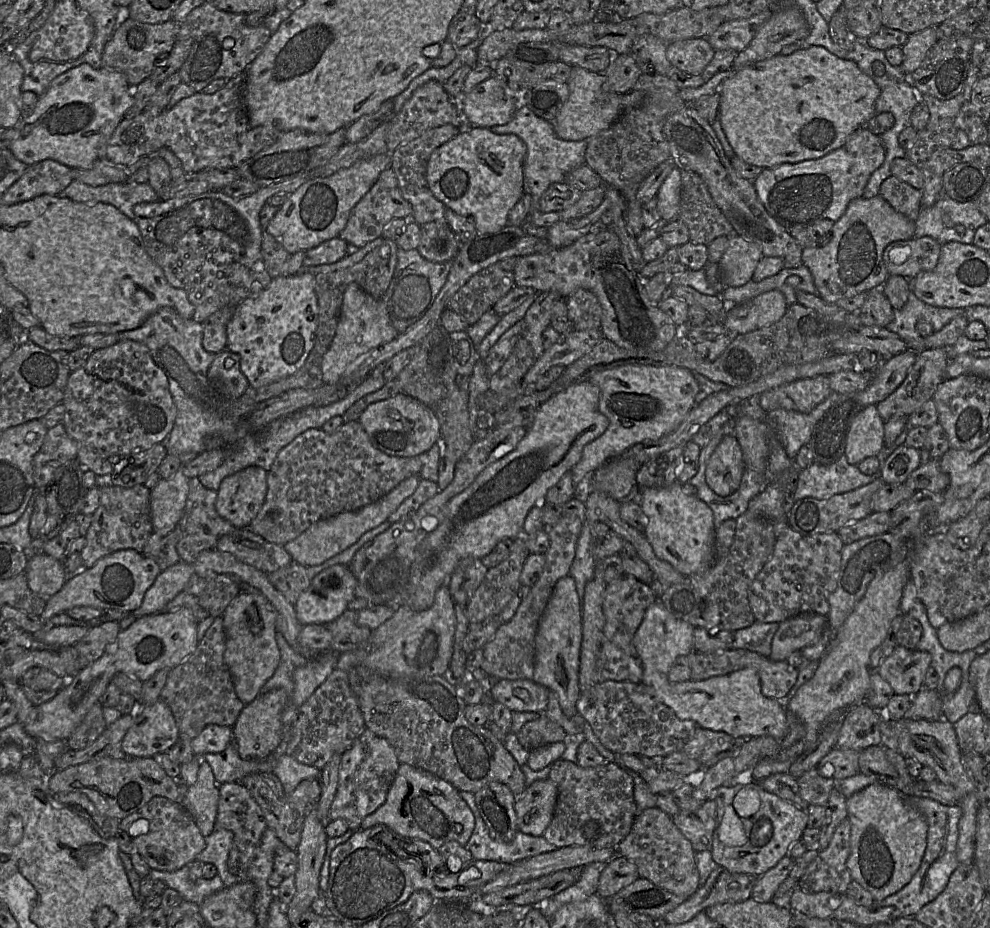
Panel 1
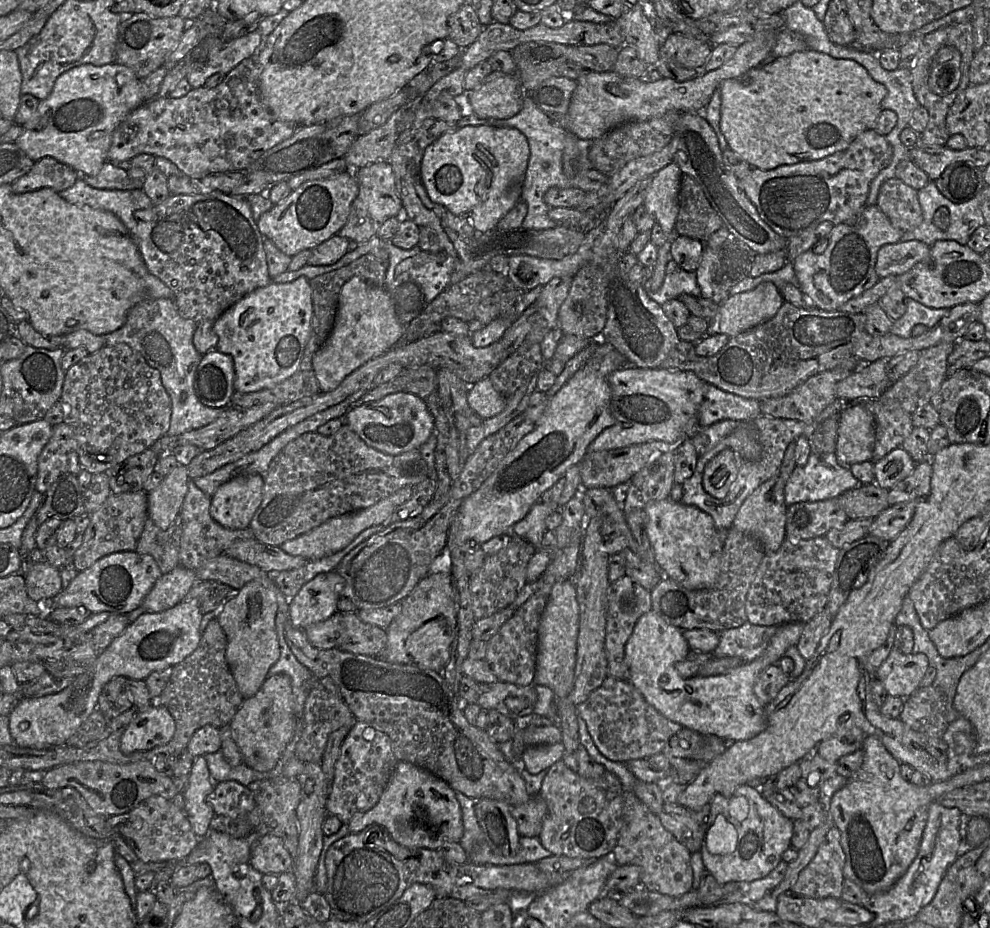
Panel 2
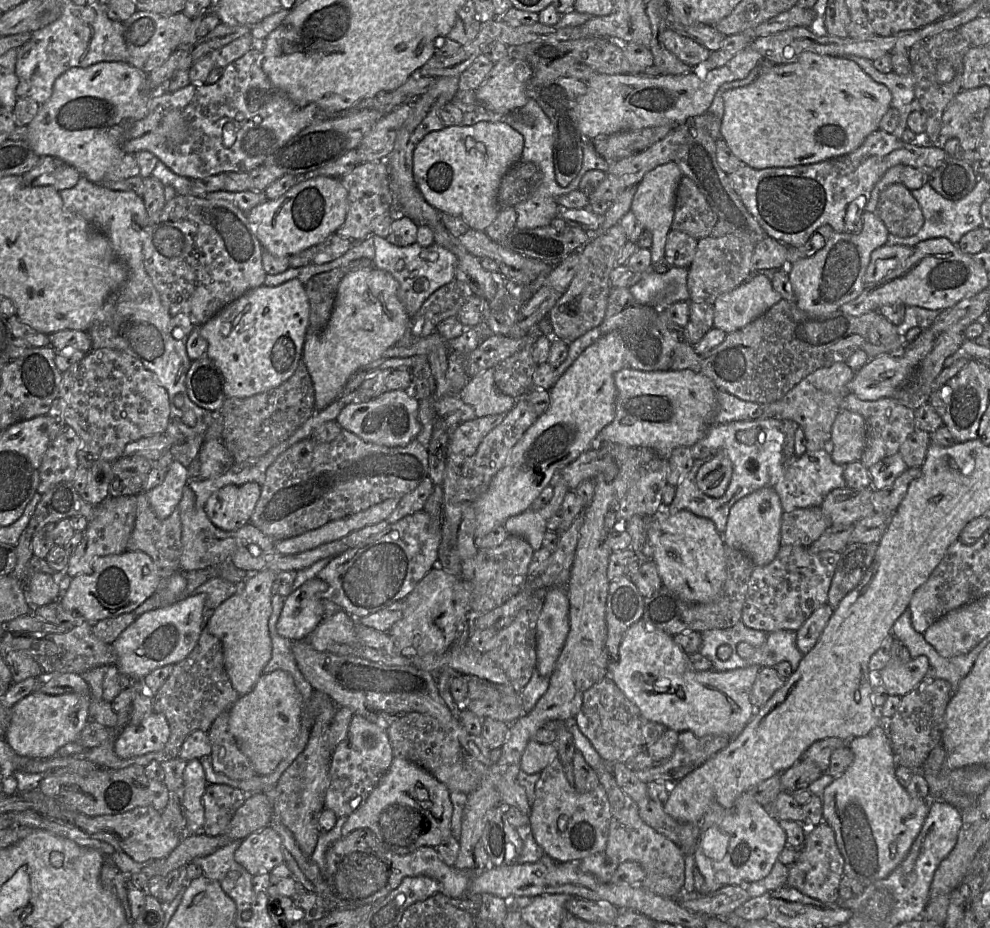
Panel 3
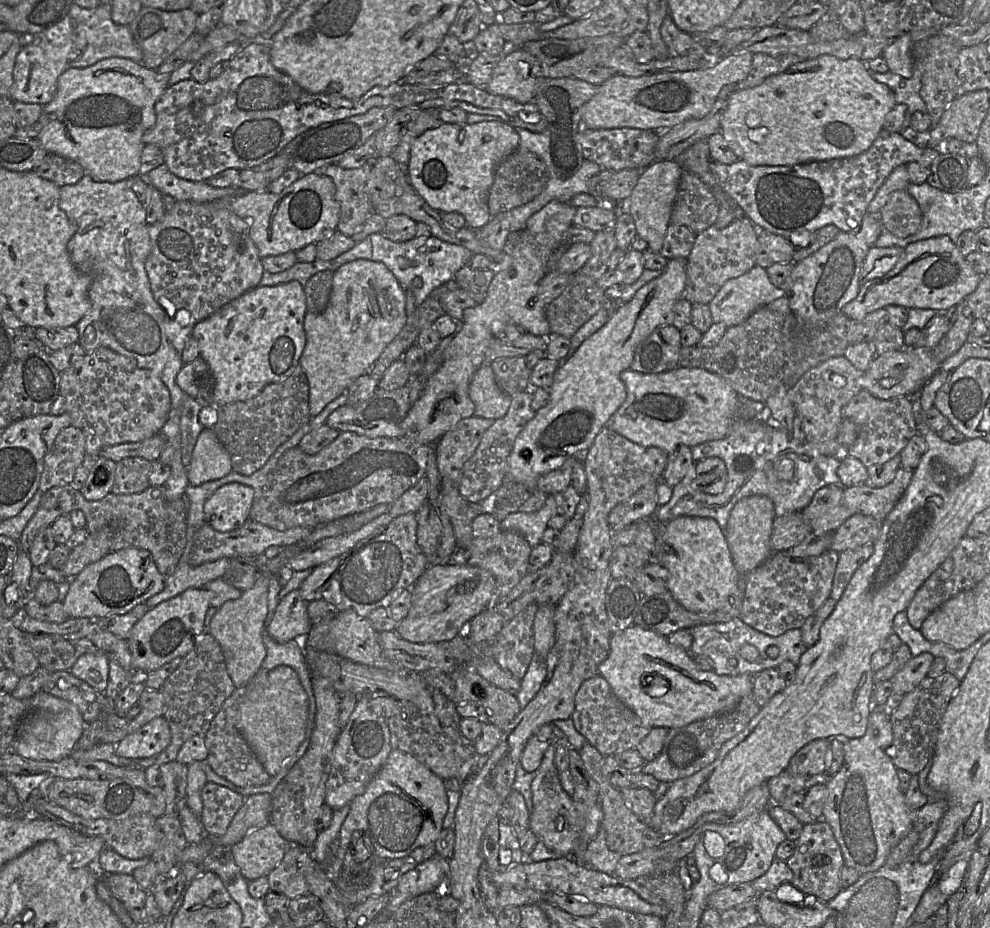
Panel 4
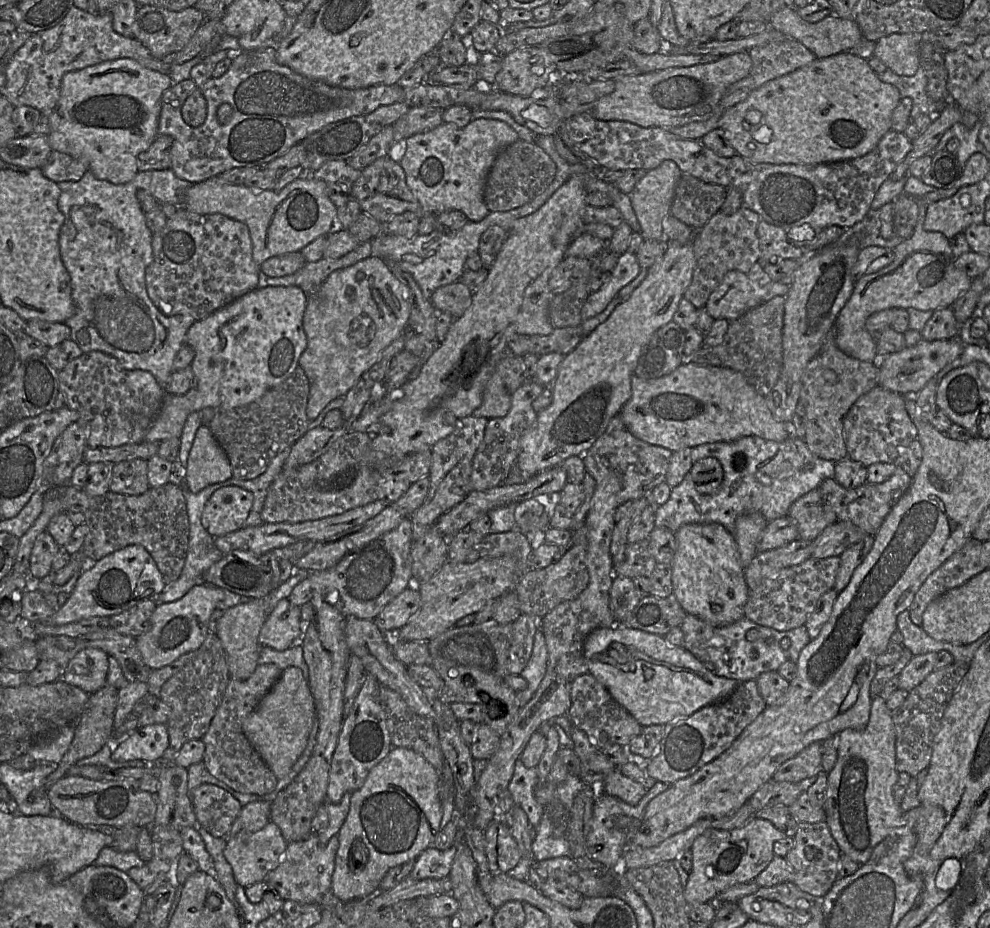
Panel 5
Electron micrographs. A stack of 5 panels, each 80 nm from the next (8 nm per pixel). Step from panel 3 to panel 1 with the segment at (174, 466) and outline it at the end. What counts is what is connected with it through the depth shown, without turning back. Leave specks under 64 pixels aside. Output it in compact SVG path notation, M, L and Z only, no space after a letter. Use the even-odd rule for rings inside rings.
M182 468L171 478L161 479L150 489L153 531L166 536L179 524L189 492L189 478Z

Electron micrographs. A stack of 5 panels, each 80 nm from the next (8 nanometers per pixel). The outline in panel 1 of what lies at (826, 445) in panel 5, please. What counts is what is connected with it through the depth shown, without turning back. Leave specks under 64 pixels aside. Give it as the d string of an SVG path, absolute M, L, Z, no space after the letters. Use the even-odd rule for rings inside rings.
M827 375L795 380L764 391L758 396L759 405L766 412L776 409L801 413L811 412L832 390Z

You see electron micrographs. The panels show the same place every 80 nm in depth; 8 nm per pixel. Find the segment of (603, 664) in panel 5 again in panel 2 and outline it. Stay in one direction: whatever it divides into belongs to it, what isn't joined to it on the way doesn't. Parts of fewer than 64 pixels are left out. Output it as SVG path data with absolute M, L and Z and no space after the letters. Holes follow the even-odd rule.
M650 610L638 619L625 645L628 681L659 713L684 728L725 740L748 740L766 728L765 705L754 693L756 680L768 666L778 663L790 646L797 645L804 625L802 622L782 624L762 655L742 666L723 674L682 678L675 664L691 651L683 631Z

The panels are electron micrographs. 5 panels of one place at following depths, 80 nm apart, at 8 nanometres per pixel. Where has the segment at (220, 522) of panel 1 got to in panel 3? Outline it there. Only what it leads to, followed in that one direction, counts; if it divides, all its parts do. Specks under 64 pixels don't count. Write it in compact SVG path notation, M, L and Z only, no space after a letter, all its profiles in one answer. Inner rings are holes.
M185 486L182 498L178 504L182 524L182 554L180 567L185 571L195 571L207 567L217 566L240 547L248 547L252 555L259 555L262 551L270 550L278 542L265 535L251 522L234 531L225 531L216 527L208 518L204 508L197 507L196 497L192 489Z

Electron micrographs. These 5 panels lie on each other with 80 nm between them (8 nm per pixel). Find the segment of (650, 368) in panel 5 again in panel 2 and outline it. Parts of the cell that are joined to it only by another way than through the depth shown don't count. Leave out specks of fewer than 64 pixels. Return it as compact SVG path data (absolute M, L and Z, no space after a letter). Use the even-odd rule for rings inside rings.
M617 264L607 284L606 322L600 342L612 345L630 365L638 368L660 368L670 350L680 341L678 328L665 315L661 305L648 296L645 286L642 287L641 284L632 282Z

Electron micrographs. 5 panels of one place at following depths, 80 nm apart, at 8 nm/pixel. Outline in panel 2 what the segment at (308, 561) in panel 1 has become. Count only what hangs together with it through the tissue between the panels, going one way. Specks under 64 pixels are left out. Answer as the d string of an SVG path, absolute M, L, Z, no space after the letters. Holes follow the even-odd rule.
M406 486L368 508L330 518L309 532L286 541L280 546L280 548L289 555L301 556L308 561L319 560L325 556L336 553L349 545L357 535L365 529L381 525L388 520L399 505L410 499L413 489L413 486Z

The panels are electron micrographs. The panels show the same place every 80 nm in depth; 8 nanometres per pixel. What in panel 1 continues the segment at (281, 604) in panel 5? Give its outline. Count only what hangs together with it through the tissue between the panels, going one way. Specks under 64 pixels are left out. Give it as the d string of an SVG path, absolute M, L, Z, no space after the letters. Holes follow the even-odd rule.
M333 565L316 575L294 605L303 625L336 620L355 599L356 578L347 565Z

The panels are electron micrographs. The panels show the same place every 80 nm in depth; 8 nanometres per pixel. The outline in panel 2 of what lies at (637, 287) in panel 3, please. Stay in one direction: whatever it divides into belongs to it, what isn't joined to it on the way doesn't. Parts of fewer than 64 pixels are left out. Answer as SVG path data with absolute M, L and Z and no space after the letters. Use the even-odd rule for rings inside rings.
M681 268L666 274L662 286L648 296L659 305L671 299L676 299L682 294L700 296L700 287L696 280L695 271L686 271Z

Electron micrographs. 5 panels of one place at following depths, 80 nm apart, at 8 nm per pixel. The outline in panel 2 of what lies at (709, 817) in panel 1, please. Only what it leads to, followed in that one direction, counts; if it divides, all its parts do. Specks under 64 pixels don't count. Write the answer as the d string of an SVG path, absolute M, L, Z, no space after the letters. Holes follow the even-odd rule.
M664 803L658 817L676 840L691 853L700 851L708 826L710 803L701 810L693 811L678 804Z

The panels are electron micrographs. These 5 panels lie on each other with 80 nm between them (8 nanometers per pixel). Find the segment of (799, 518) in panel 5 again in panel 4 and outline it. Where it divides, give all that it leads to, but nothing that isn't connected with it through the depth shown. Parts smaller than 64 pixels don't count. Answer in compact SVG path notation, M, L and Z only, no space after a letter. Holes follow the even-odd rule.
M841 484L820 488L801 511L811 528L811 534L821 536L827 532L833 533L853 515L844 503L843 489Z

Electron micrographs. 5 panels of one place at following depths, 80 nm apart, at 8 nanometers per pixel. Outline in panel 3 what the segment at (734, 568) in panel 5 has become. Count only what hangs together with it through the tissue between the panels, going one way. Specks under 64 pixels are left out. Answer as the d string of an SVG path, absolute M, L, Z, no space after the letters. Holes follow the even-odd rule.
M688 510L676 513L662 511L650 517L653 519L649 524L649 540L662 584L688 602L713 602L720 594L727 576L723 534L717 531L712 520Z

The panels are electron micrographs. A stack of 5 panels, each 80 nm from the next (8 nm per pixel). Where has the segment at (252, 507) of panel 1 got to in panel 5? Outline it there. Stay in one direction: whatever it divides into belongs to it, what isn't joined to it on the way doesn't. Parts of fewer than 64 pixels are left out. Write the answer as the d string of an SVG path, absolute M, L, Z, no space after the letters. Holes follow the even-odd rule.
M231 485L217 489L205 504L201 522L213 537L223 536L244 527L252 505L252 492Z

